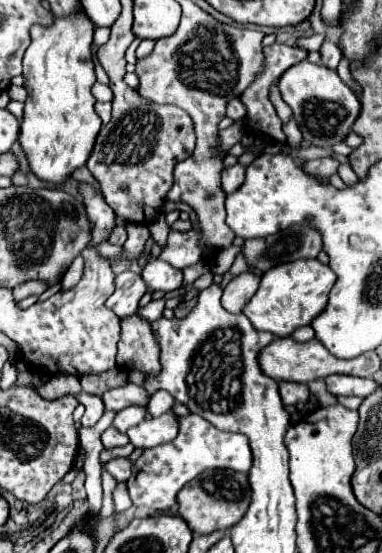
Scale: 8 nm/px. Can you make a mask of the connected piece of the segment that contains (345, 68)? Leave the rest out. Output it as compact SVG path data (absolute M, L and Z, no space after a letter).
M343 57L341 59L341 63L339 63L339 67L337 67L337 73L339 73L339 77L343 79L343 81L347 81L347 85L351 85L355 91L361 91L361 87L349 77L349 61Z

